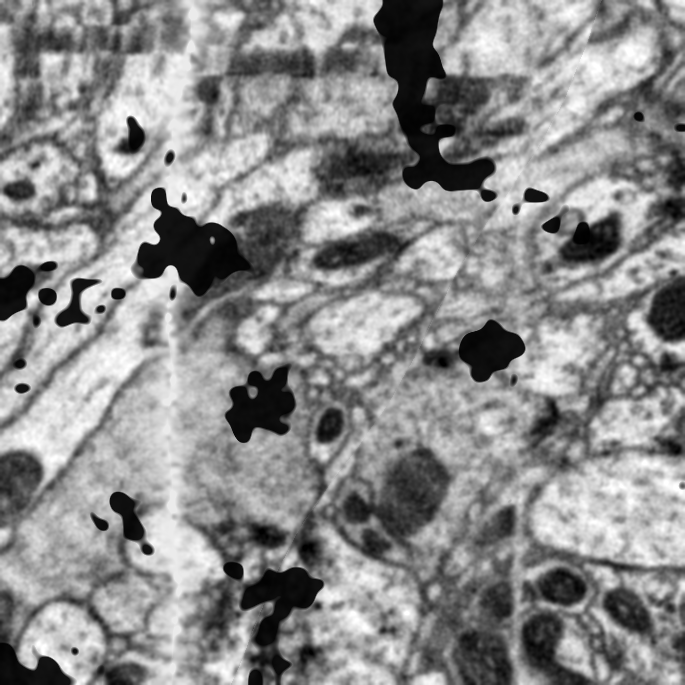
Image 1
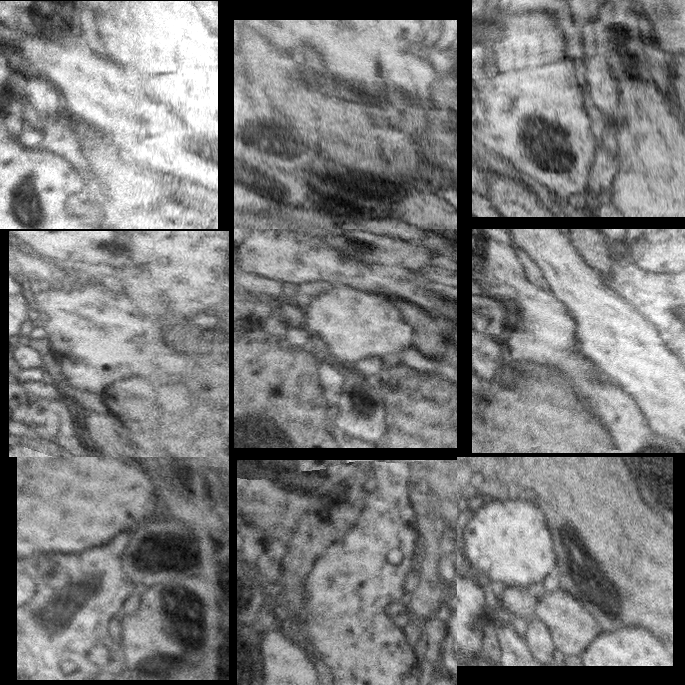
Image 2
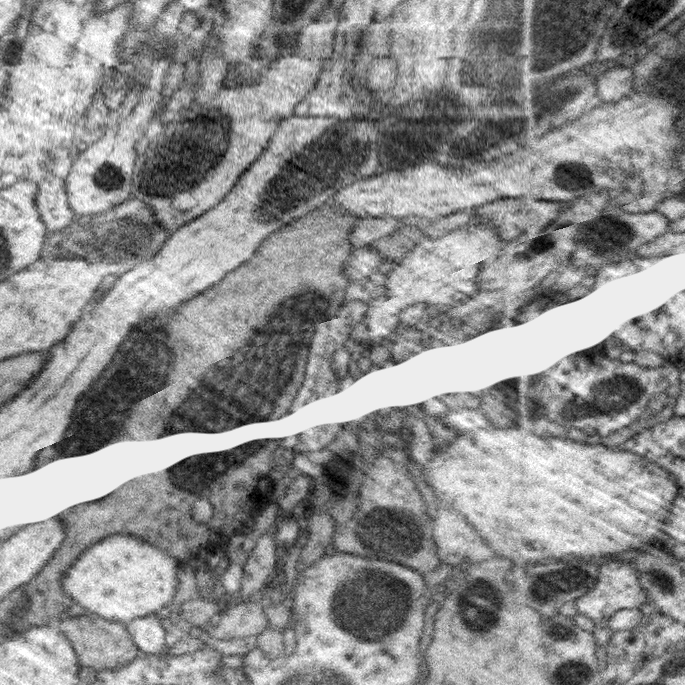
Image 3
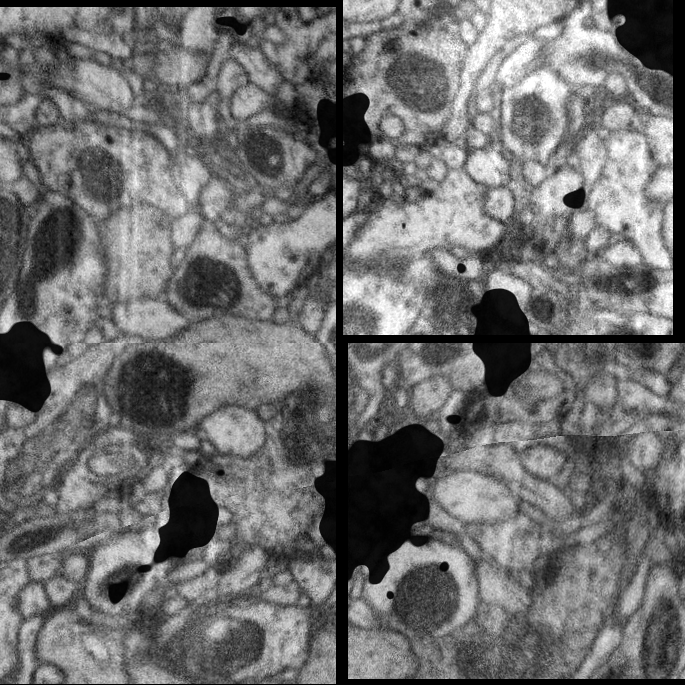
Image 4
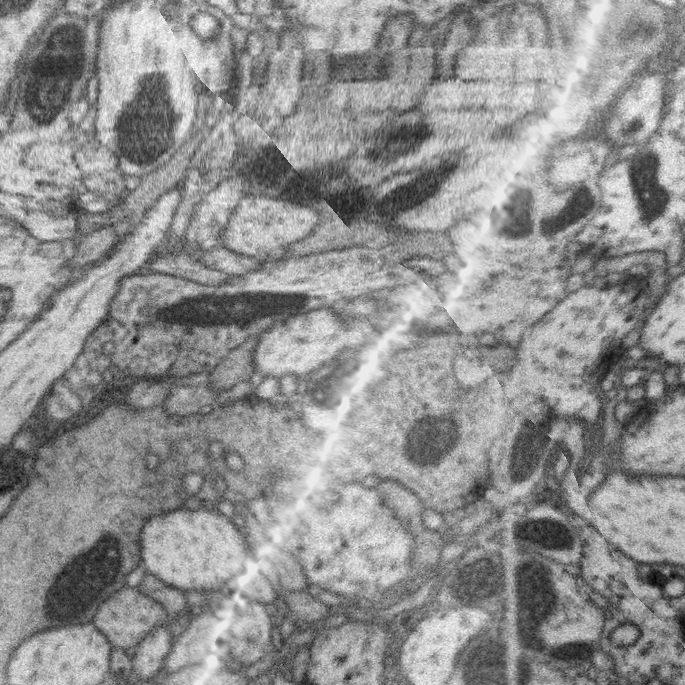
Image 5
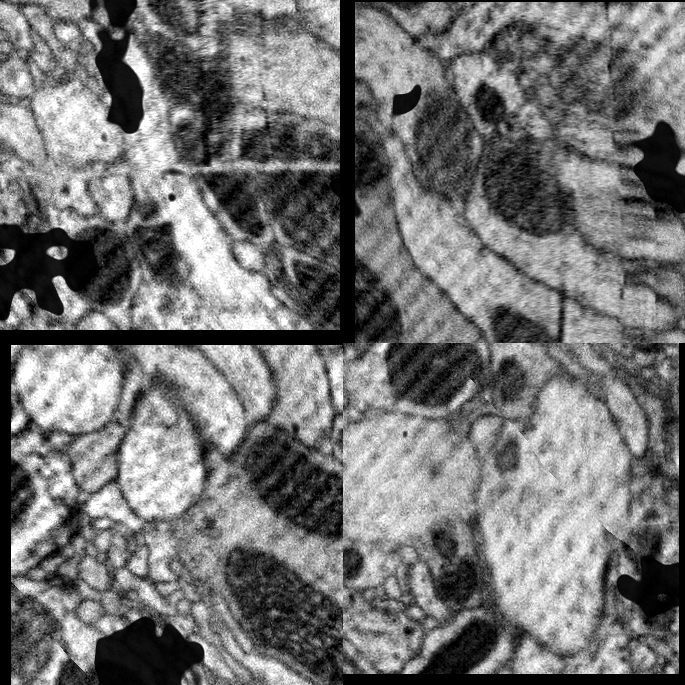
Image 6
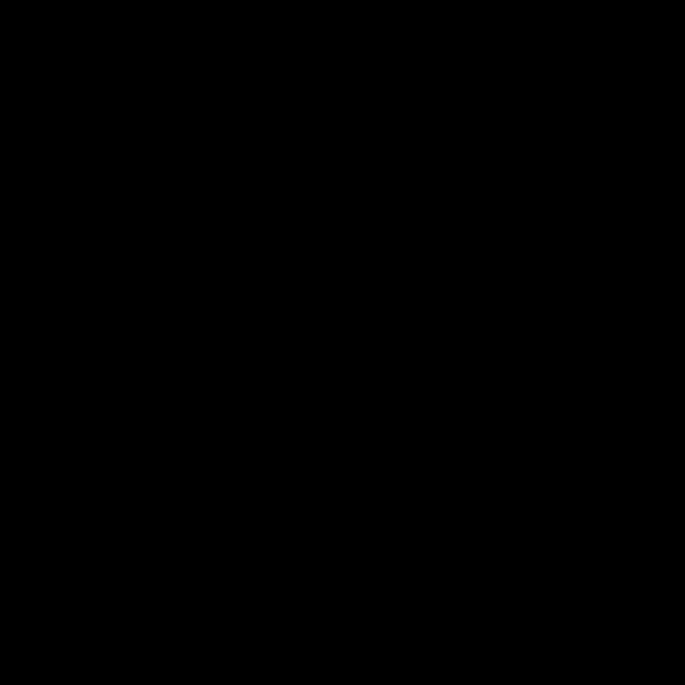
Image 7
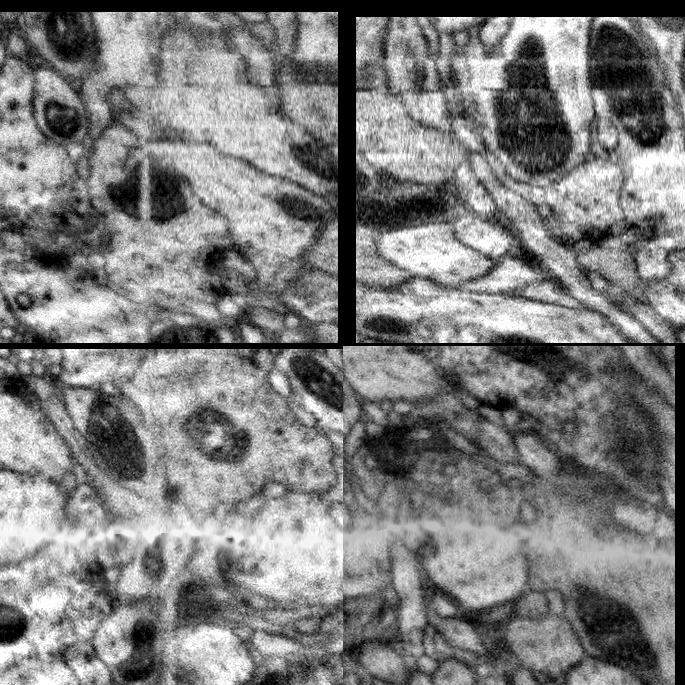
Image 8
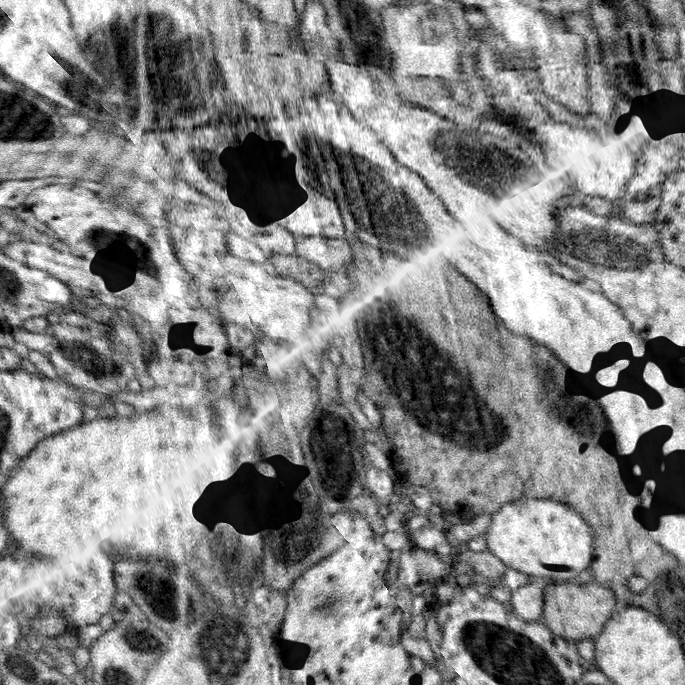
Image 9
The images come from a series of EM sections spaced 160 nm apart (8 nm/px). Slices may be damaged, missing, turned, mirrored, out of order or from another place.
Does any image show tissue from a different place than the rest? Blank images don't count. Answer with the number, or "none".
4

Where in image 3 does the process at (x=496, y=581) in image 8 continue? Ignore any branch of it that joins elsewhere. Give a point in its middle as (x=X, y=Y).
(x=117, y=579)

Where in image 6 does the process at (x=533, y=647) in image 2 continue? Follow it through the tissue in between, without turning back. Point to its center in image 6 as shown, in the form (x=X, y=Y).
(x=107, y=502)

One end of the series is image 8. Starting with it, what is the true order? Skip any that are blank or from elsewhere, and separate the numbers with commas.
8, 5, 2, 1, 9, 3, 6

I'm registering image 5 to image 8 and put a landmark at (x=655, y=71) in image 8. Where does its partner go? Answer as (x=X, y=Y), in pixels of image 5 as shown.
(x=29, y=60)

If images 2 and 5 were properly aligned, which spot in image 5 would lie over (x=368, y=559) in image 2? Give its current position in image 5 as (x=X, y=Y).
(x=344, y=556)

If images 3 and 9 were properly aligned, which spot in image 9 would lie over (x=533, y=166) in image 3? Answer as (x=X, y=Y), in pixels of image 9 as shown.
(x=155, y=199)

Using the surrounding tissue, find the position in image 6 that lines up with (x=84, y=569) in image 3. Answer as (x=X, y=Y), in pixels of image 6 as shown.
(x=169, y=448)

